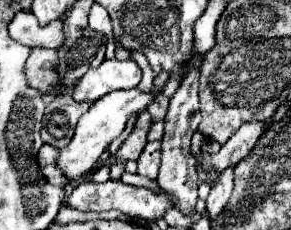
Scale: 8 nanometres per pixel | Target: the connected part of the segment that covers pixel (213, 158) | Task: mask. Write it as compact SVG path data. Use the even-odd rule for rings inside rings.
M259 121L259 123L245 123L239 127L239 131L219 149L219 153L205 155L199 153L197 161L207 167L213 165L217 171L225 171L229 165L237 165L241 159L249 155L249 151L255 147L257 139L267 131L269 121Z

